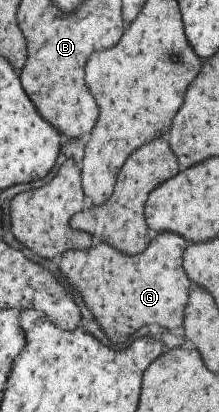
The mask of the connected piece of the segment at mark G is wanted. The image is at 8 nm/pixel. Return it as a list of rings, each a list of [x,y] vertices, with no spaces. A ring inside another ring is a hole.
[[[156,234],[148,248],[138,256],[124,256],[106,244],[98,244],[86,252],[64,251],[58,268],[61,277],[68,282],[78,296],[86,300],[86,308],[94,314],[94,320],[110,342],[124,344],[132,332],[146,324],[158,324],[162,328],[181,328],[183,310],[189,295],[190,283],[182,272],[182,250],[186,242],[176,234]],[[126,292],[126,294],[112,294]],[[118,296],[118,300],[114,300]],[[118,302],[116,306],[112,306]]]

